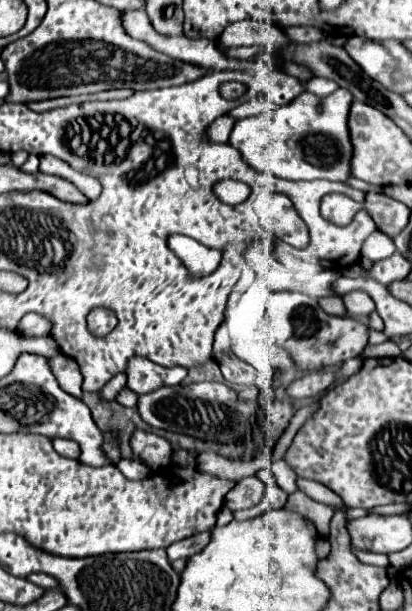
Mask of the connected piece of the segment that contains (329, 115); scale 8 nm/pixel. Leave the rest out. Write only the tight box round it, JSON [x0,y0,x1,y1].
[229,88,353,182]

